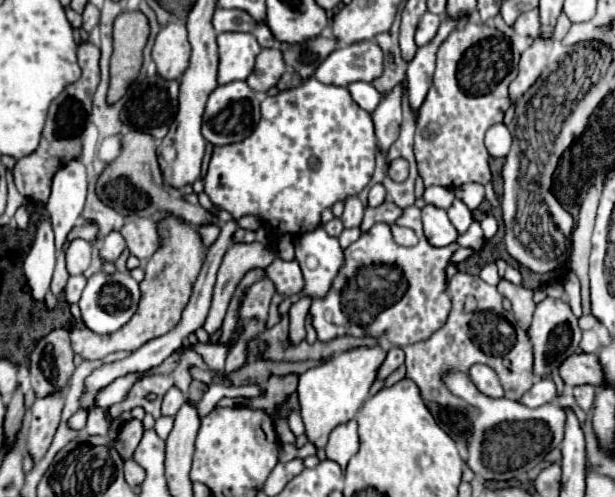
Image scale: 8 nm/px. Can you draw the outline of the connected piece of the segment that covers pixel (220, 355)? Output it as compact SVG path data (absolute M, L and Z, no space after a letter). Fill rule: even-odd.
M243 327L235 329L233 335L231 335L231 339L229 339L227 343L217 343L217 345L213 345L213 343L207 343L207 345L197 343L197 345L191 345L191 347L193 347L199 355L203 355L203 359L205 359L205 363L209 365L211 371L221 373L223 367L225 367L225 359L227 359L227 355L229 355L231 347L239 341L239 335L241 335L241 333L243 333Z

